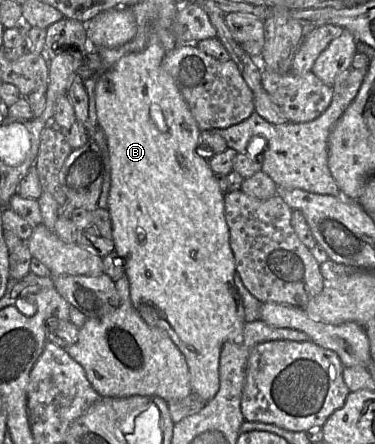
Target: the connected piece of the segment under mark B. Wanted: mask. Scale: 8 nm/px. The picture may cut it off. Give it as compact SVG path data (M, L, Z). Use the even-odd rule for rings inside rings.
M153 43L140 52L123 56L110 70L102 74L95 86L97 120L108 143L111 171L108 211L112 220L113 242L117 255L123 260L124 272L130 283L132 303L149 326L167 332L185 357L192 392L207 403L215 397L219 390L219 363L222 346L226 341L233 340L241 335L246 323L245 312L242 298L234 283L236 267L234 254L230 246L229 226L225 218L225 193L220 189L215 173L210 168L209 159L204 157L204 153L200 149L201 129L174 79L163 68L163 59L166 54L161 45Z

